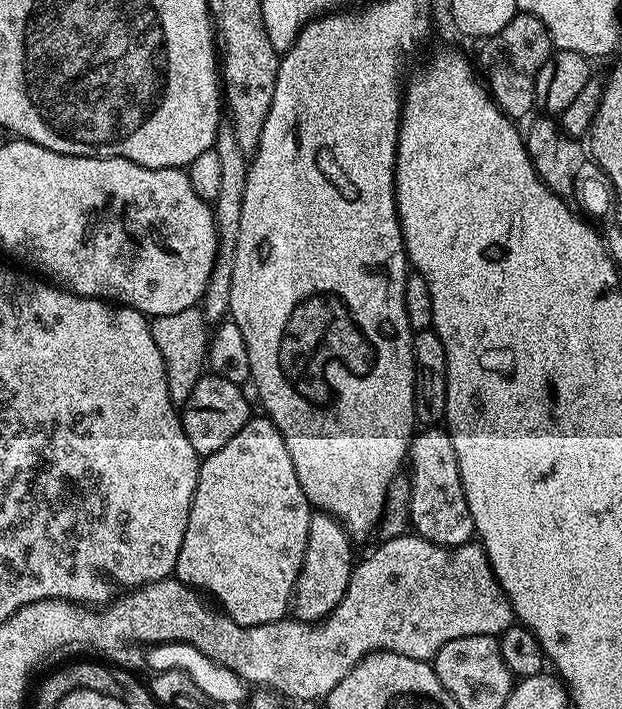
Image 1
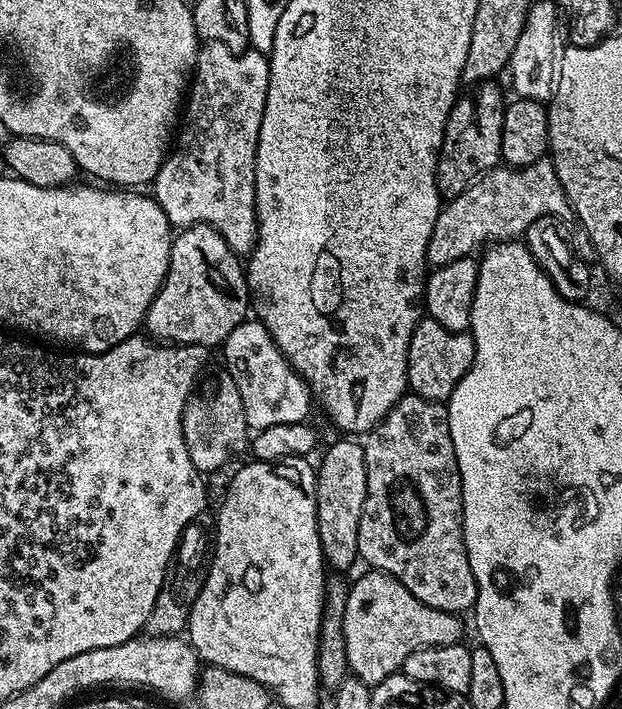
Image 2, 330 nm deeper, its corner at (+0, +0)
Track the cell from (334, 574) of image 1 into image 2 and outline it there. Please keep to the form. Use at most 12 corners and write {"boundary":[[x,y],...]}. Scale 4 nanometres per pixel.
{"boundary":[[340,438],[316,474],[325,565],[357,563],[364,445]]}

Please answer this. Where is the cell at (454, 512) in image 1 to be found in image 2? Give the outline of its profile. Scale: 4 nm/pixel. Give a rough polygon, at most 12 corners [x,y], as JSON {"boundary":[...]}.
{"boundary":[[405,394],[363,441],[359,559],[475,609],[448,409]]}

